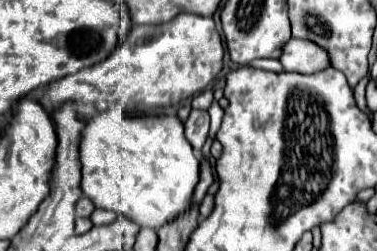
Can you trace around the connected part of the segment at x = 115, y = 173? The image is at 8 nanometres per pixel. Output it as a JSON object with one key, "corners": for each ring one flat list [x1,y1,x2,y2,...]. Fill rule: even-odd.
{"corners":[[119,103,109,105,107,111,95,113,81,131,79,141,79,161,81,161,81,189,95,207,113,209,119,215,133,219,139,227,157,229,167,219,173,219,177,211,189,207,189,195,199,179,199,159,193,147,183,135,183,123,177,115,145,115,129,117]]}

